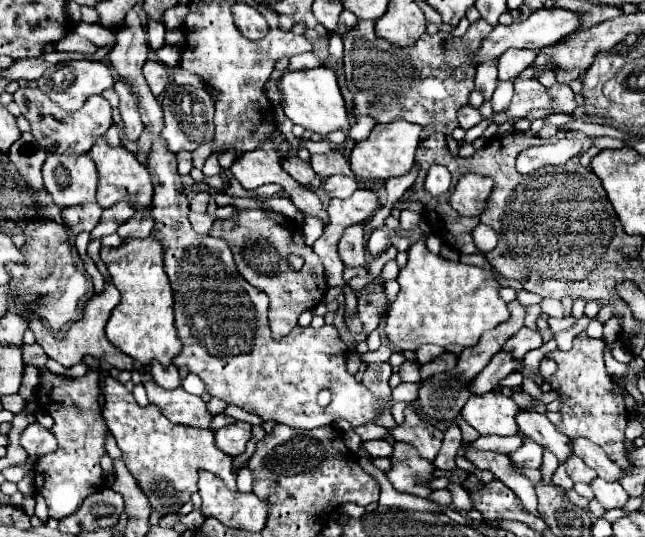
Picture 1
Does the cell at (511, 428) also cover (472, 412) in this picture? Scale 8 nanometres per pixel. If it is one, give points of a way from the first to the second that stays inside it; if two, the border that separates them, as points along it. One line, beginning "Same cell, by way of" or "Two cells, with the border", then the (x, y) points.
Same cell, by way of (494, 414)

